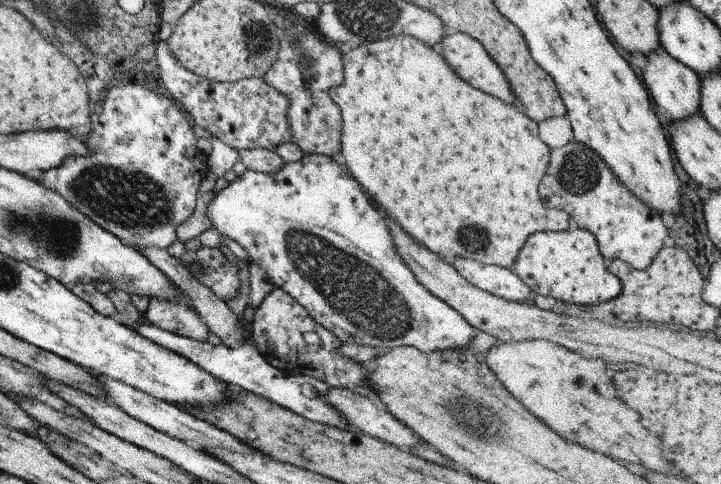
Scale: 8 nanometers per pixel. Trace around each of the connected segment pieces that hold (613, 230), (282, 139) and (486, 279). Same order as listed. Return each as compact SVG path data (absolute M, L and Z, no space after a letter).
M573 140L565 146L549 150L548 165L545 174L538 182L538 195L547 208L564 210L570 216L570 224L591 232L598 244L599 252L606 261L620 260L631 268L643 270L651 264L653 257L663 247L663 238L667 236L659 213L650 211L631 191L619 182L611 169L586 144Z
M156 40L154 55L156 62L154 79L161 81L163 88L169 92L172 100L176 100L179 106L183 106L185 112L191 115L191 120L193 119L197 126L207 130L211 138L215 137L223 142L223 144L237 151L239 149L265 149L273 151L276 146L291 142L292 134L290 133L286 117L288 98L274 88L271 88L261 77L249 77L233 82L207 80L187 70L174 57L174 54L169 50L168 44L164 40Z
M457 257L451 262L454 269L473 286L508 301L529 301L532 292L523 281L508 268Z

